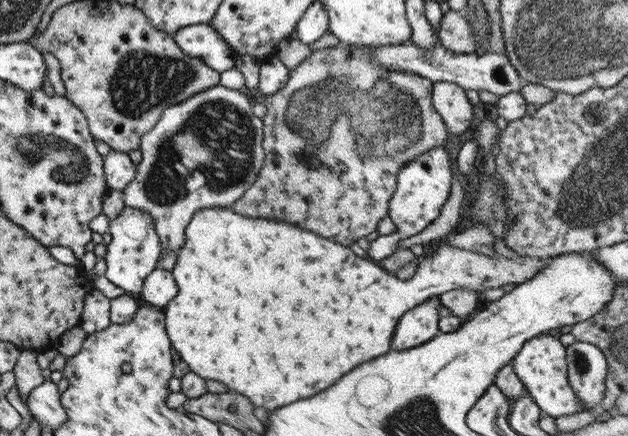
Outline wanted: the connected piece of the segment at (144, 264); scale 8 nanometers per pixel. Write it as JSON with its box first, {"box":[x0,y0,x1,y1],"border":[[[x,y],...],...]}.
{"box":[106,207,163,294],"border":[[[125,207],[116,219],[110,221],[109,232],[112,239],[106,247],[106,279],[121,287],[126,294],[141,293],[144,280],[158,267],[163,251],[152,216],[141,209]]]}

